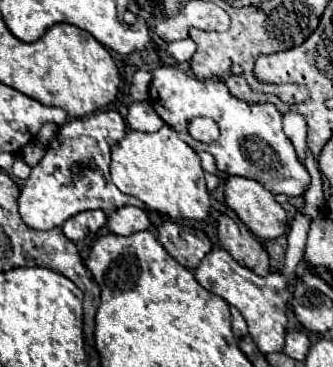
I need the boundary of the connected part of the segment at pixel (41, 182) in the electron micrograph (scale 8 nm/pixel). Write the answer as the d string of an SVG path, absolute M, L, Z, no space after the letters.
M100 110L86 120L68 120L48 144L44 158L32 168L18 196L20 218L36 230L52 230L84 210L116 210L134 206L138 198L122 194L110 180L110 150L126 134L126 122L116 110Z

